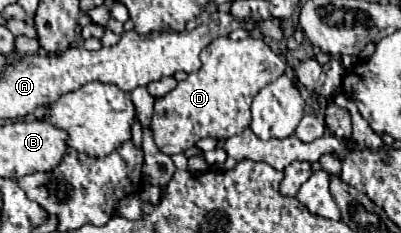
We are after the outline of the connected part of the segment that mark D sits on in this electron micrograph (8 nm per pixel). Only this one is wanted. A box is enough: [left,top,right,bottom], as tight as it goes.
[150,39,286,155]

